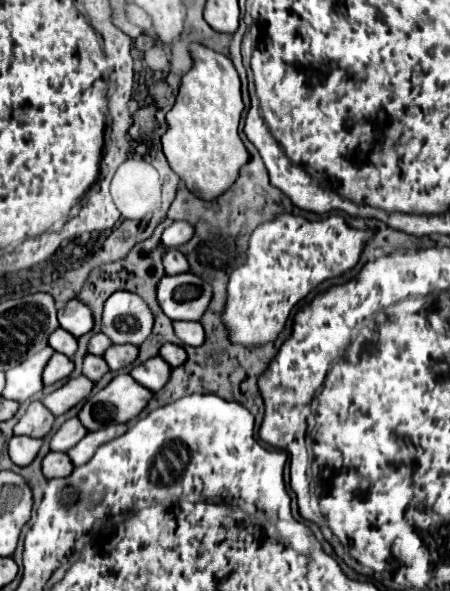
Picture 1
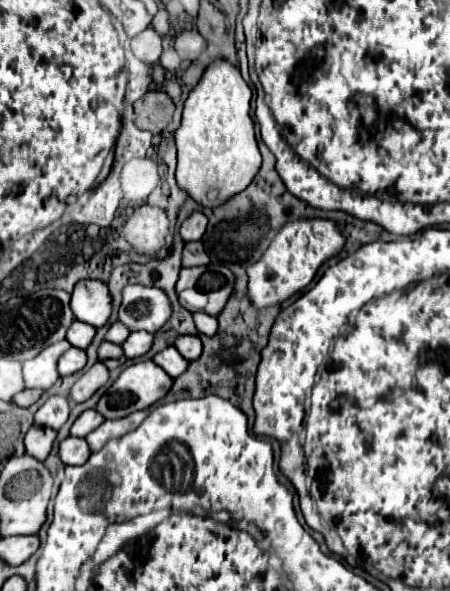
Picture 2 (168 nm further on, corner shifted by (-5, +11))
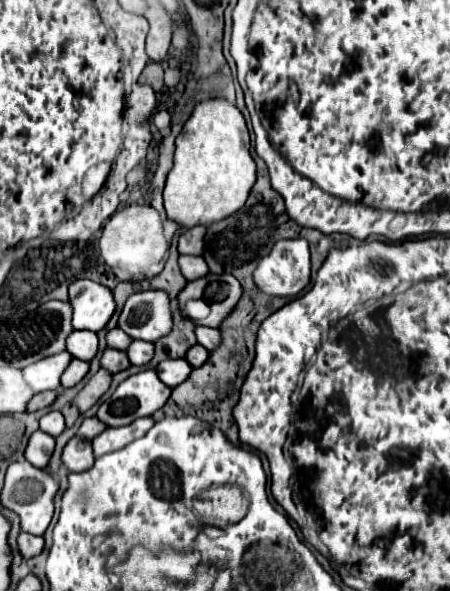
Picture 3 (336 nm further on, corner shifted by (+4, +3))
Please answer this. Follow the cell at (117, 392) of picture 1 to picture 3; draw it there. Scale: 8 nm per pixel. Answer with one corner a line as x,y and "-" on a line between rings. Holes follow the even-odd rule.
156,369
140,371
118,385
118,389
98,409
98,419
108,427
122,427
140,417
158,411
170,397
170,387
164,385

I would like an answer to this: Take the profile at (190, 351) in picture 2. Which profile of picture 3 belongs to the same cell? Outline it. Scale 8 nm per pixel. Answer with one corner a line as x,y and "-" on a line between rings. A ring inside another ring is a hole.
194,345
194,347
188,349
188,353
186,353
186,361
188,361
192,367
200,367
200,365
206,363
208,355
210,355
208,349
204,349
202,345

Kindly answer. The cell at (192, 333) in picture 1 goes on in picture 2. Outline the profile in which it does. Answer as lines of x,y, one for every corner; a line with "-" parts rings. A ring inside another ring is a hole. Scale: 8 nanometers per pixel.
193,313
193,321
199,333
203,335
213,335
217,331
217,319
207,313

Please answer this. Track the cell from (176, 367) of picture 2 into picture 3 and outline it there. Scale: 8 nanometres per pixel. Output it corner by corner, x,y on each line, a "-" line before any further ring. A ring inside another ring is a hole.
172,359
172,361
162,361
156,371
160,381
174,389
188,379
188,375
192,373
192,365
186,359

